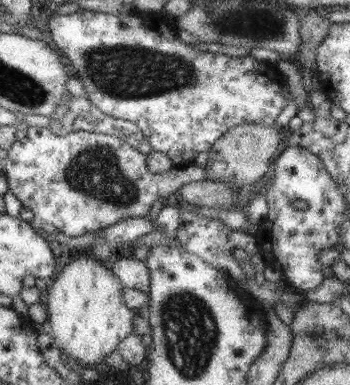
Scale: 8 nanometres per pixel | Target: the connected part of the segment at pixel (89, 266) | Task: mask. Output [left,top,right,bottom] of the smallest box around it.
[32,251,136,368]

